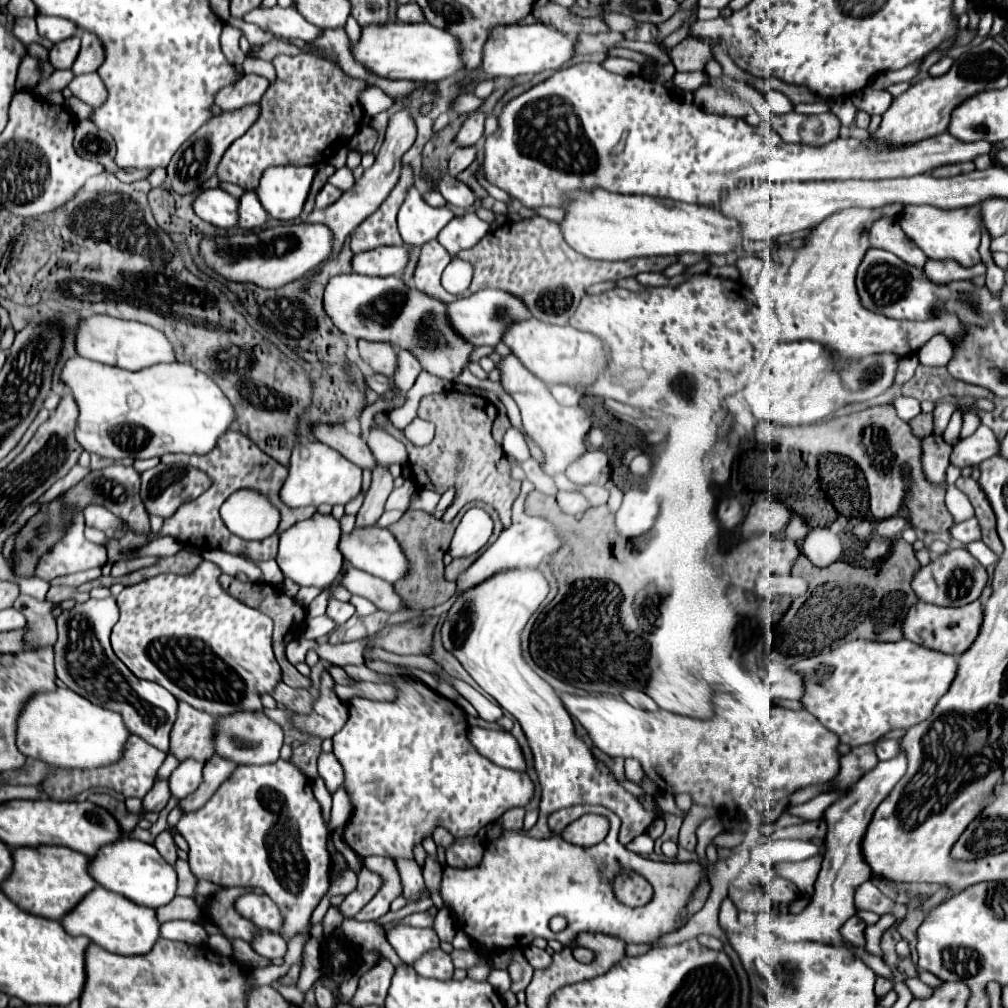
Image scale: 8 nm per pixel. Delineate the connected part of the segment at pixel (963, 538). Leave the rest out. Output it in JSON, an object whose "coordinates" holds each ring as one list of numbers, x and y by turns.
{"coordinates":[[975,517,967,519,967,521,961,521,961,523,955,523,951,527,951,535,961,541,963,545,967,545,969,541,977,541,981,539,981,531,979,531,979,523]]}

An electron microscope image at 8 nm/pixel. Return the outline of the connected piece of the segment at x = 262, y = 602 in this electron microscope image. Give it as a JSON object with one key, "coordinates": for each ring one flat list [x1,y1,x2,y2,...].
{"coordinates":[[221,575,221,587,231,595,235,597,237,601,269,615,273,619,273,649,275,649,275,657,283,669,283,683,287,683,289,687,301,687,301,689,309,689,311,687,311,679,301,675,285,657,285,647,289,641,293,639,299,639,301,633,303,633,303,627,305,627,305,611,301,605,297,605,293,599,289,599,281,589,273,587,273,585,267,585,267,583,241,583,237,577,229,577,229,575]]}

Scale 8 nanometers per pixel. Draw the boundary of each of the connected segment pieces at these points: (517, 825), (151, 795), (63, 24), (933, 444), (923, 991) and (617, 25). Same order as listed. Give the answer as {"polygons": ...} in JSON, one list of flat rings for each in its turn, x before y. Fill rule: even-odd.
{"polygons":[[[511,809,501,817,499,823,503,825,503,829,521,829,523,817,525,817,525,809]],[[167,781,155,783,153,789,143,797,143,813,147,813,147,811,161,811,167,805,169,797,171,797,169,783]],[[37,15,37,29,39,35,51,39,53,43,59,43,79,33,77,25,73,25,71,21,65,21,61,17,49,17,49,15]],[[939,435,921,439,921,467,923,475,931,485,945,483,945,471,949,467,951,447]],[[919,977,907,979,907,981,905,981,905,985,911,989,913,997,921,997,921,999,925,999,925,997,931,997,931,995,933,995,933,989,931,989,929,985,925,985]],[[609,13,609,15,601,15,601,17,609,25,609,29,617,31,617,33,625,33,625,31,637,27,637,23,631,17,625,17,625,15,619,15,619,13]]]}

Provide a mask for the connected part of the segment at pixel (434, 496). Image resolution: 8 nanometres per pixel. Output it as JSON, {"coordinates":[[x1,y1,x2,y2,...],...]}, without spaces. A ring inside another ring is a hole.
{"coordinates":[[422,489,412,496,410,510,424,510,428,513,433,513,441,495,432,490]]}

